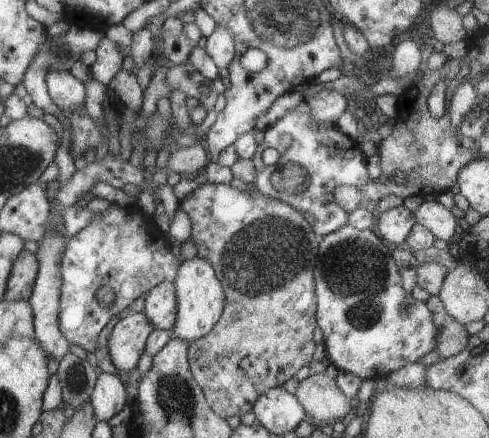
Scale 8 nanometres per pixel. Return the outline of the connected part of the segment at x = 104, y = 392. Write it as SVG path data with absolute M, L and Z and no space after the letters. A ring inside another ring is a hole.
M99 372L90 396L97 421L107 422L129 402L118 375Z

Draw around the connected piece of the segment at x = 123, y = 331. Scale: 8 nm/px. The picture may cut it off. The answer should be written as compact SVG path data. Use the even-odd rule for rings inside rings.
M141 311L119 319L107 338L107 354L111 364L129 374L144 353L147 335L153 329Z

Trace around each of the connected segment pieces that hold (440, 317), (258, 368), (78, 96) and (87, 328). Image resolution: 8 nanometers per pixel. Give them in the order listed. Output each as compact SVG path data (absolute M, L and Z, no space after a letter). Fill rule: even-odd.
M429 295L426 304L437 332L437 348L434 351L441 359L459 354L467 346L469 338L465 326L447 314L438 296Z
M203 183L178 203L189 217L190 240L197 247L196 256L209 262L223 289L224 306L219 320L205 336L188 343L187 350L191 376L200 386L209 408L223 419L252 412L259 394L281 387L301 366L307 366L315 348L316 298L313 264L309 262L315 262L321 237L313 234L300 212L259 194L255 188L252 191L251 187L239 191L230 185Z
M54 69L45 74L47 94L59 110L73 110L84 104L84 84L69 71Z
M115 203L93 214L86 224L77 233L69 238L60 260L59 272L61 272L61 286L59 286L59 314L58 327L70 343L80 346L86 352L94 353L97 348L99 332L111 316L121 312L131 302L147 294L151 288L160 282L174 282L180 260L173 254L165 233L161 231L149 217L136 204L121 207ZM101 286L110 286L115 294L115 302L109 308L101 308L95 292Z

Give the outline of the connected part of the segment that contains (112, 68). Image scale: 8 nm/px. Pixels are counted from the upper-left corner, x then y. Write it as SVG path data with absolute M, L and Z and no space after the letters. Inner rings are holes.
M106 36L99 40L94 52L96 54L95 62L88 66L90 75L107 87L111 78L120 69L124 56L120 53L119 44L115 44Z

